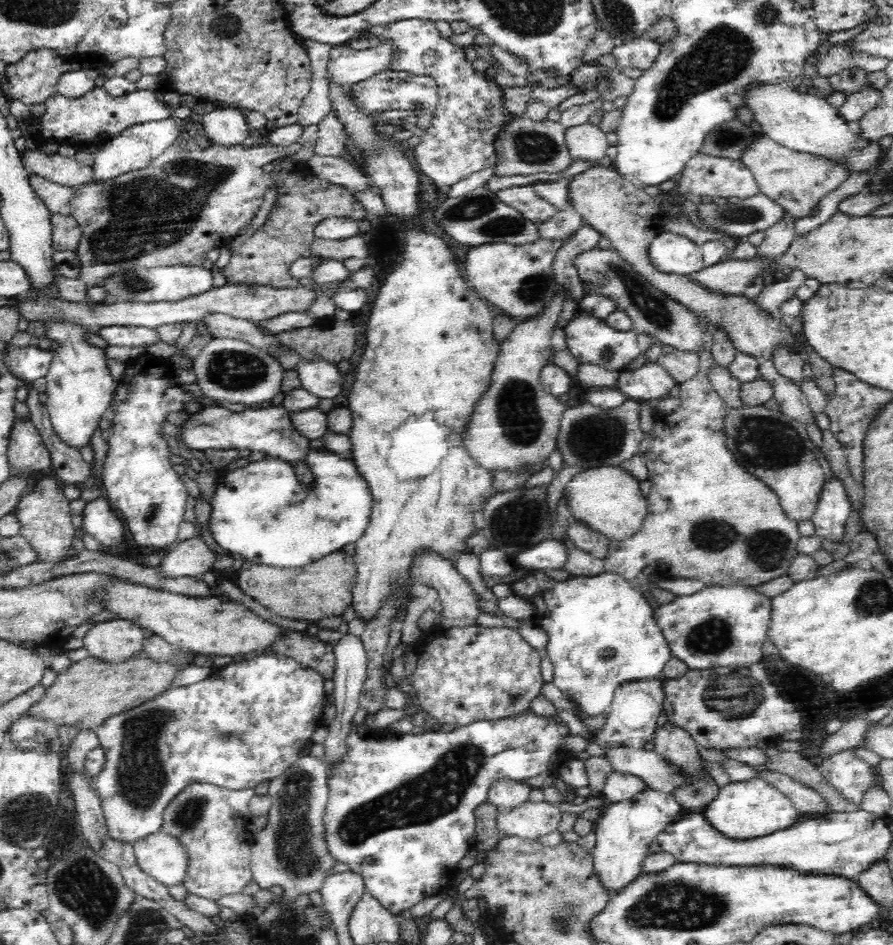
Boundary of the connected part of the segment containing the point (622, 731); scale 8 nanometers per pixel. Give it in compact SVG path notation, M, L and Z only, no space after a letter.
M662 676L643 679L630 679L621 682L613 690L613 701L609 707L610 714L602 732L594 736L593 740L602 748L611 747L644 747L653 737L656 721L663 710L665 699L664 678Z

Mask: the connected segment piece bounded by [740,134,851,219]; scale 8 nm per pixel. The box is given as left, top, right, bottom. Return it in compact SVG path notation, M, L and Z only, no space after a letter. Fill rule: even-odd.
M763 134L744 150L740 159L754 173L760 192L776 199L796 219L806 216L823 196L837 189L851 175L846 161L790 149Z

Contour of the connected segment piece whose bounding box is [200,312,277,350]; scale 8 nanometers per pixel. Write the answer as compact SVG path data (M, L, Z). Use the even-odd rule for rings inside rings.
M212 312L202 316L200 321L202 321L202 325L208 328L208 332L212 334L213 338L244 340L261 350L268 350L277 341L275 337L264 335L254 322L234 318L228 314Z

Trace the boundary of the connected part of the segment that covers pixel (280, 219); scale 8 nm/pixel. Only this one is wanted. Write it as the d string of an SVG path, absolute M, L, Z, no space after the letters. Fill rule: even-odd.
M296 162L291 172L273 169L270 186L275 186L277 198L266 222L257 232L242 242L222 268L226 284L256 284L274 289L297 288L298 280L289 273L289 266L300 256L308 256L309 244L315 237L313 228L324 218L352 215L358 222L366 220L367 210L342 186L330 184L311 173L305 162Z

